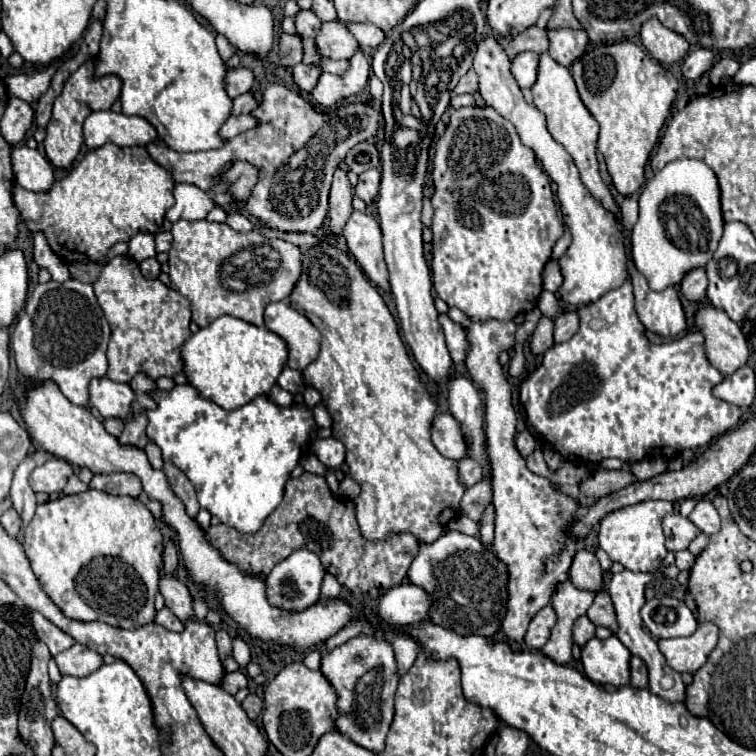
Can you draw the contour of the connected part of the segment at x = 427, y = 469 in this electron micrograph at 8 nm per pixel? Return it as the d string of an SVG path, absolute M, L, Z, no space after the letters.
M325 244L325 246L315 246L315 248L309 248L309 250L303 252L303 272L301 272L301 278L299 278L299 282L295 284L295 288L293 288L291 296L289 296L289 304L291 304L293 310L303 314L321 332L321 350L319 350L319 356L303 370L303 378L305 378L307 386L315 388L321 394L323 406L327 408L327 412L331 414L331 420L333 420L333 426L331 426L333 436L345 444L345 452L347 452L345 462L349 466L349 476L361 486L361 494L355 498L355 504L357 504L357 522L359 522L361 534L365 538L369 538L369 540L381 540L381 538L387 538L387 536L391 536L395 532L411 532L411 534L417 536L419 542L421 540L423 542L437 540L443 534L447 522L451 518L455 518L455 514L459 512L459 500L461 500L465 488L457 480L457 462L441 456L437 452L437 448L433 446L433 442L431 442L429 428L431 428L431 420L433 420L435 410L437 410L437 402L433 400L433 396L421 384L419 374L417 374L417 370L415 370L415 366L413 366L413 362L411 362L411 358L407 354L407 348L405 348L405 344L403 344L403 340L399 336L399 328L395 324L395 318L387 310L387 306L385 306L383 298L379 296L377 288L363 276L361 268L355 264L355 260L347 252L339 250L333 244Z

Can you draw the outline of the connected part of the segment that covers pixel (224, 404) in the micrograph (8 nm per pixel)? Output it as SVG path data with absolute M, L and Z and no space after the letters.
M221 316L209 326L193 334L181 348L185 374L189 384L195 384L207 400L215 400L221 408L241 408L255 396L269 394L279 372L287 364L289 348L285 340L265 326L255 326L233 316Z

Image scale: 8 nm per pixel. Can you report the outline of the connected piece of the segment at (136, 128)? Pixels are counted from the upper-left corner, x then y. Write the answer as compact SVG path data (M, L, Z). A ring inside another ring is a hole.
M111 110L93 112L83 124L85 144L101 148L111 142L117 146L147 146L157 140L157 130L141 116L125 116Z

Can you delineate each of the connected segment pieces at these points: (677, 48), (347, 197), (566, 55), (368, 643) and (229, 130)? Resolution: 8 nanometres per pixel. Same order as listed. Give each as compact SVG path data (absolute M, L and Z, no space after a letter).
M647 20L641 26L641 44L661 64L673 64L685 58L689 44L677 32L671 32L659 24L659 20Z
M337 168L331 184L331 194L329 194L329 222L331 222L331 232L335 236L341 234L343 224L347 222L347 216L351 216L353 212L351 198L353 198L353 186L345 170Z
M549 30L549 54L553 60L557 60L561 66L571 66L587 46L587 34L583 30Z
M361 634L325 654L321 658L321 672L337 690L339 714L335 718L335 728L355 744L379 754L385 746L385 738L393 720L393 698L399 682L391 644L387 640Z
M231 116L221 128L219 128L219 138L221 140L231 140L235 138L237 134L249 130L255 126L255 118L253 116Z

